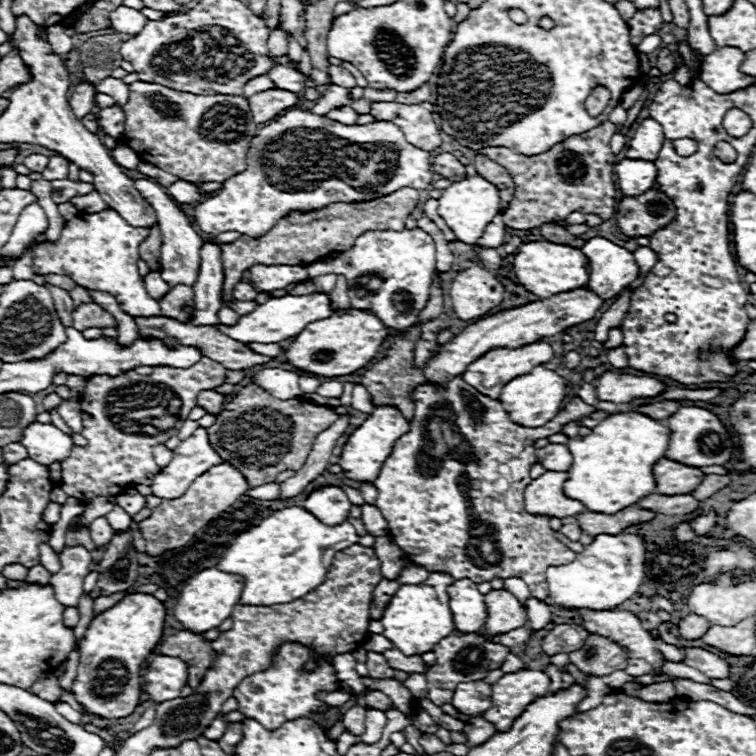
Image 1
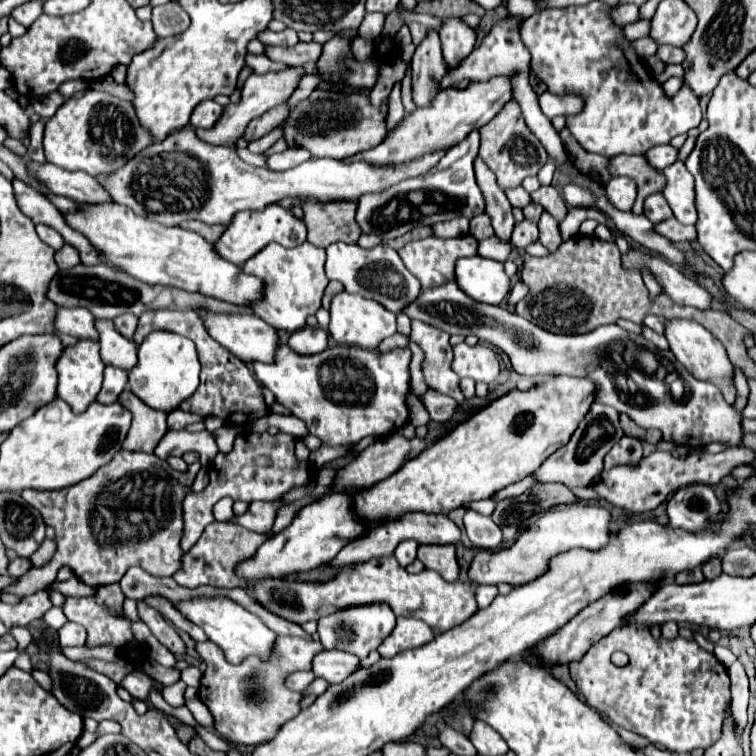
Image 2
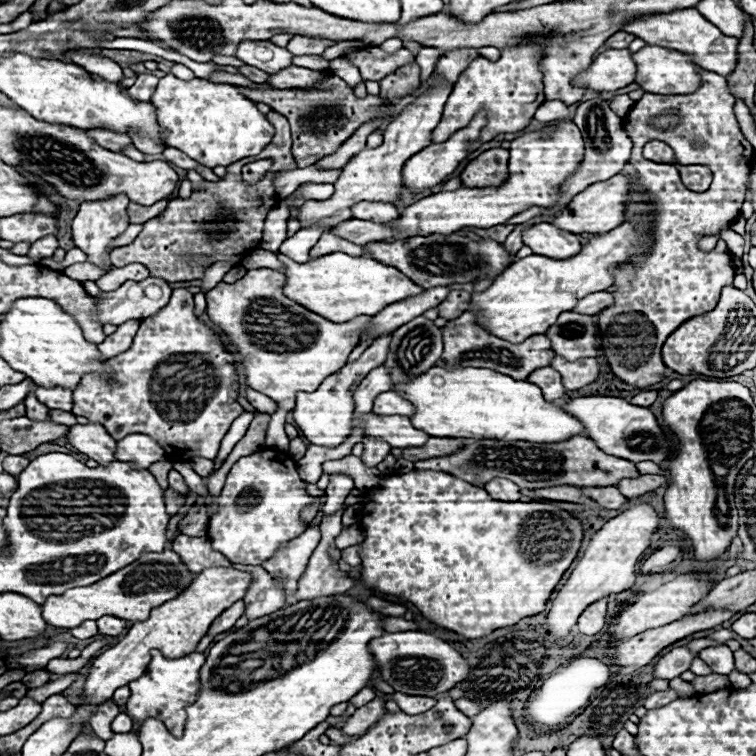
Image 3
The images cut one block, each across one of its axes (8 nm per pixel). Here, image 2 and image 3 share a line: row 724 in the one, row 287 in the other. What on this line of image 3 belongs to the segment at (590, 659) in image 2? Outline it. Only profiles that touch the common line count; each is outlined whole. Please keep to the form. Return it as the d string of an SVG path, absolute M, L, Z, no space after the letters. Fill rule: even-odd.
M706 70L702 72L702 86L692 94L642 96L626 114L624 128L634 142L628 162L636 168L636 184L640 186L642 194L652 198L648 204L652 204L654 240L650 252L640 256L638 262L630 262L628 266L614 270L614 306L598 314L598 338L612 372L626 384L648 388L666 378L668 368L660 358L660 348L666 338L692 316L714 310L720 290L732 284L734 270L730 268L730 252L726 244L718 240L716 248L702 252L698 242L704 236L718 236L720 230L730 226L730 222L740 214L754 150L736 122L734 96L728 90L726 78ZM670 108L678 110L682 116L676 128L662 132L648 126L652 116L658 116ZM650 140L666 142L674 150L674 164L646 160L642 156L642 148ZM694 142L702 142L704 146L696 148ZM692 164L708 166L712 170L714 180L706 192L692 192L682 184L678 168ZM626 314L642 316L628 318Z

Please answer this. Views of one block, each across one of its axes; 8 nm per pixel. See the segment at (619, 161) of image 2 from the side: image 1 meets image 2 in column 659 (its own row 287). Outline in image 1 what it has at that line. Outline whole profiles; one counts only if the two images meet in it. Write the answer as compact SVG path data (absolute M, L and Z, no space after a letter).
M174 286L174 288L170 288L168 294L160 298L162 314L166 314L168 318L174 318L174 320L180 320L180 322L188 322L192 296L194 296L192 286Z

